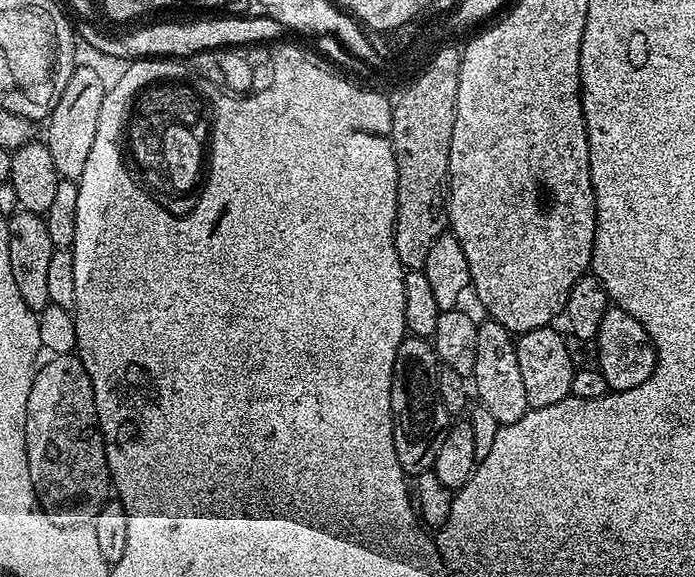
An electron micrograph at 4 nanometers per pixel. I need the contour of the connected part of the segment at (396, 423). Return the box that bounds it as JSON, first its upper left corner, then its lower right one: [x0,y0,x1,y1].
[390,335,446,474]

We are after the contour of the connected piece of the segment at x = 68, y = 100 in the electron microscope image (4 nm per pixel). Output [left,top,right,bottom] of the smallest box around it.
[46,63,106,182]

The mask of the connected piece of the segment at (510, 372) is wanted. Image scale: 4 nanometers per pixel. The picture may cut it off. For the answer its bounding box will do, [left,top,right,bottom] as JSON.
[470,318,528,425]

